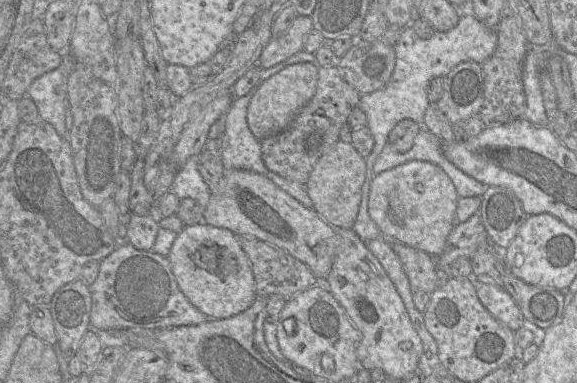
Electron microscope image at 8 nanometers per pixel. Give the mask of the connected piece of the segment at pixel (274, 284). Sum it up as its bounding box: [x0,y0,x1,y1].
[238,237,319,299]

